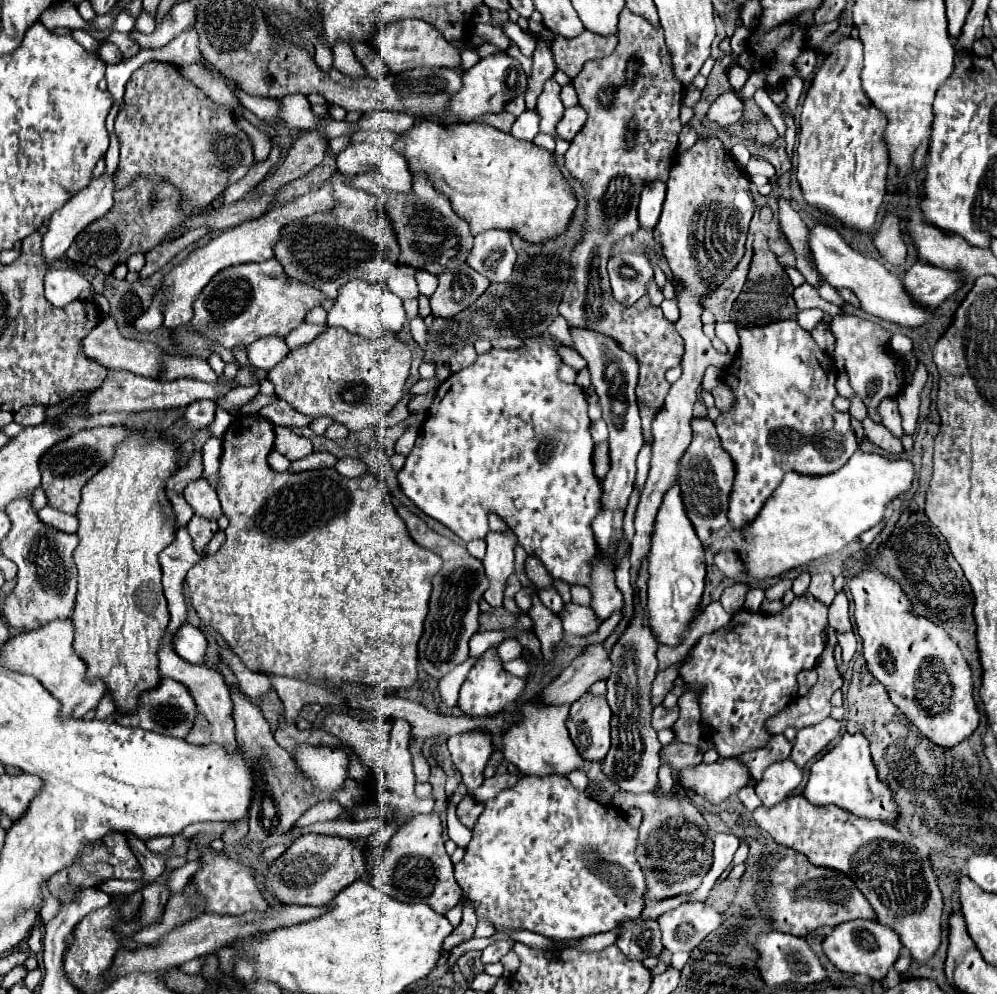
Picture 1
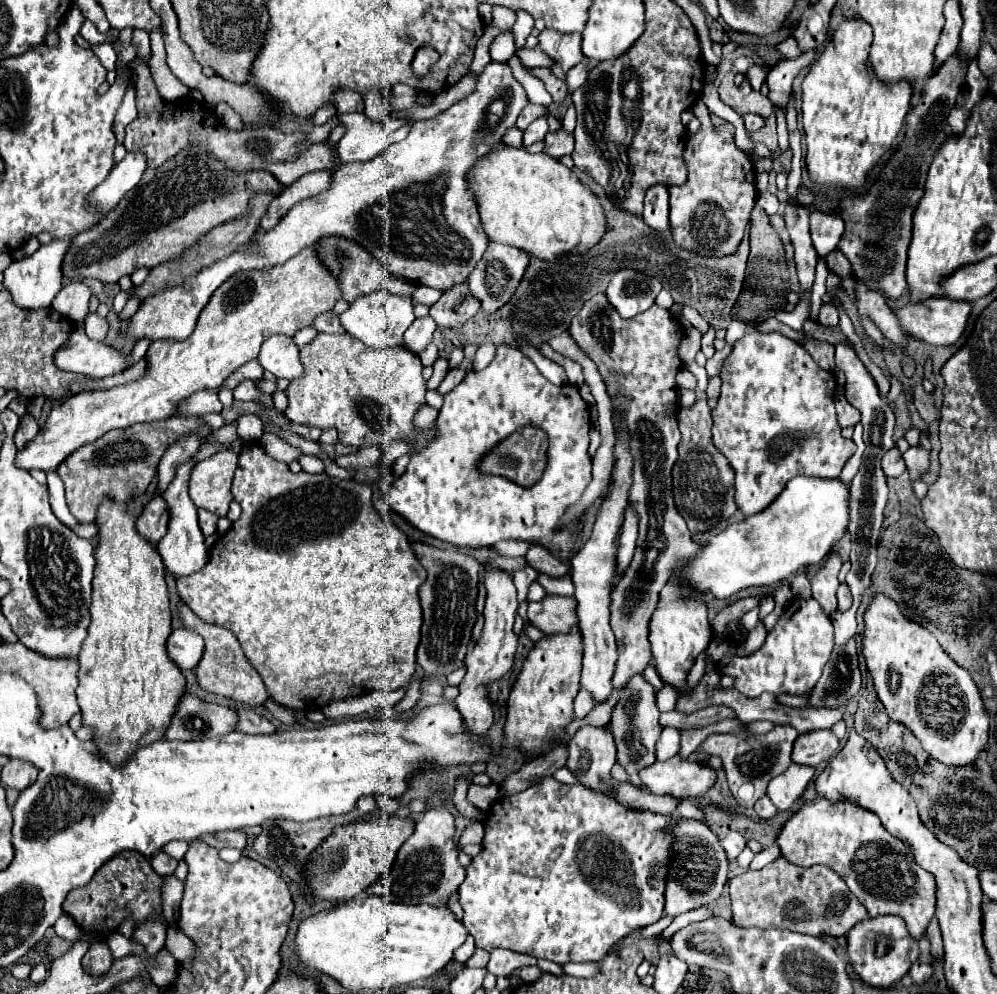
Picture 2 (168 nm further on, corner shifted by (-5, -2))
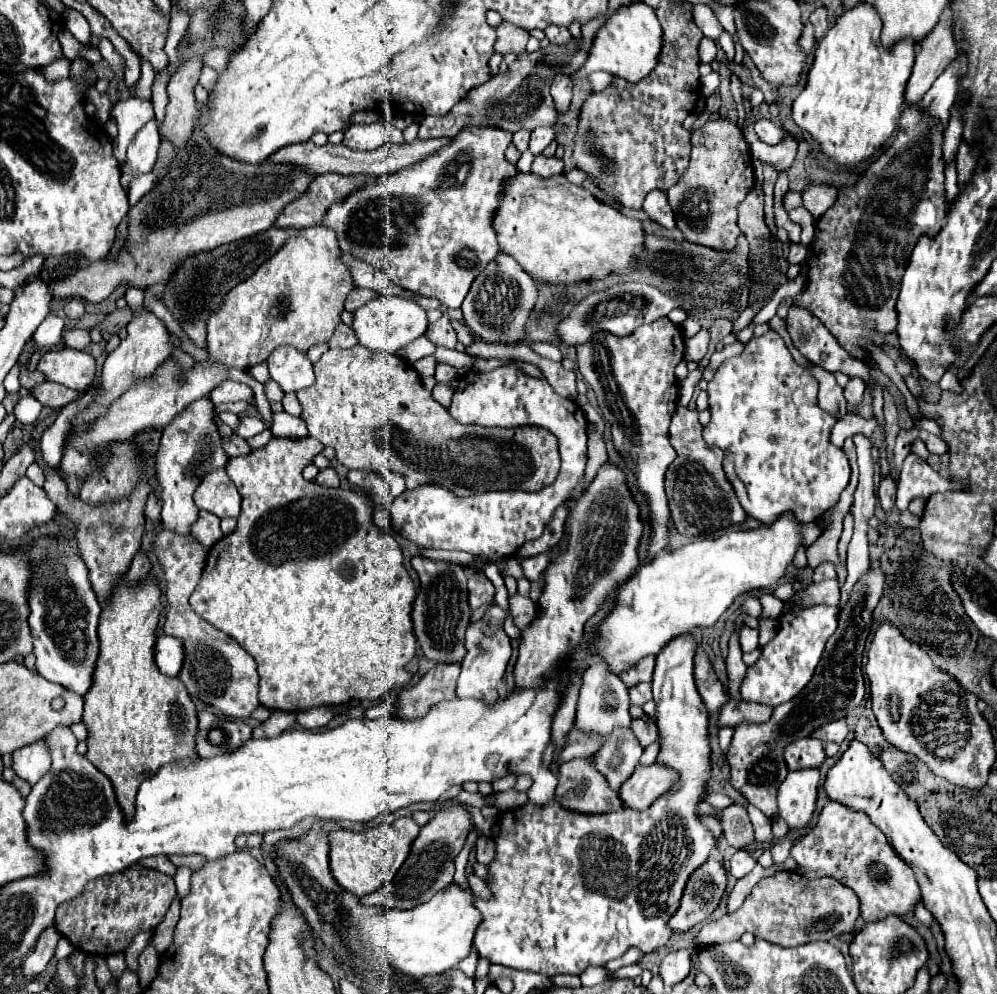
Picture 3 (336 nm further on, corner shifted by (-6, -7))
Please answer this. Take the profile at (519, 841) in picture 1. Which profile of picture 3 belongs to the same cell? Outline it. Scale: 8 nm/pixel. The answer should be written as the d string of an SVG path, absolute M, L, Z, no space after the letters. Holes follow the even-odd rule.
M682 634L676 640L670 640L662 652L656 656L656 668L654 668L654 678L652 678L652 690L654 690L654 702L658 704L658 712L656 712L656 724L660 730L660 746L662 752L658 756L660 764L666 764L670 768L676 768L676 772L680 772L680 784L676 784L674 790L670 790L666 796L660 796L650 808L646 810L632 810L632 808L620 808L618 812L608 812L608 814L582 814L582 812L574 812L564 808L562 804L558 804L556 798L552 798L548 804L544 806L536 806L532 802L526 802L524 806L504 812L500 816L500 820L496 822L498 826L498 834L494 838L496 842L496 858L486 864L488 866L488 888L492 892L492 896L488 900L474 896L474 906L476 910L482 914L482 922L476 928L474 934L474 948L478 950L478 954L482 958L486 958L492 964L504 964L510 968L518 968L518 970L532 970L532 972L540 972L546 976L556 976L556 974L580 974L584 972L588 966L604 966L606 962L622 956L630 946L638 946L642 952L652 952L660 946L664 946L672 934L672 930L668 928L668 918L676 912L678 904L680 904L680 896L682 896L682 888L686 886L686 880L690 876L690 872L694 872L694 868L698 868L698 864L706 862L706 858L712 854L712 848L716 846L716 840L712 838L712 834L700 824L698 814L696 814L696 804L702 800L702 794L706 790L706 784L710 780L710 746L708 746L708 712L706 706L702 704L702 698L698 696L696 690L696 682L694 682L694 656L696 656L696 648L700 646L700 640L694 634Z

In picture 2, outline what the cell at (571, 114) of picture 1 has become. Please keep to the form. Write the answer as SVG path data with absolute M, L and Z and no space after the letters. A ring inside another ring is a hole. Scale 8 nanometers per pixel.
M559 131L559 133L549 133L545 137L543 153L549 153L549 157L561 159L563 155L571 155L571 151L573 151L573 135Z

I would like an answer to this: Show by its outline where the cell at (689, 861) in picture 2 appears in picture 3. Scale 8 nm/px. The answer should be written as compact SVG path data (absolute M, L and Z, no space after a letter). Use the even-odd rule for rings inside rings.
M710 856L710 860L690 874L680 906L668 920L668 926L672 930L690 930L698 922L706 920L718 906L724 890L726 868L720 860Z

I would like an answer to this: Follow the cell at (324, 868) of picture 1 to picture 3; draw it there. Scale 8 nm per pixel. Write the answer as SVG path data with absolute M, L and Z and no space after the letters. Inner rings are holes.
M402 816L392 824L380 824L364 832L350 832L350 830L330 832L330 870L334 880L346 892L356 894L358 898L374 892L378 886L386 884L396 876L418 832L420 826L410 816Z

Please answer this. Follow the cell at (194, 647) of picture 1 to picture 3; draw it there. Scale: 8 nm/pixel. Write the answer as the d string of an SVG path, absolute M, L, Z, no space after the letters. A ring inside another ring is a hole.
M160 636L156 642L156 666L166 676L178 676L184 660L184 644L174 636Z

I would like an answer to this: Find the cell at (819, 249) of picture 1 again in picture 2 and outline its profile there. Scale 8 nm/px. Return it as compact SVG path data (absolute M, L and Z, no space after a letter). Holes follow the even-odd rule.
M941 297L941 299L927 299L915 305L907 305L905 309L895 311L895 315L901 321L901 327L911 331L913 337L933 345L955 345L967 327L971 309L973 309L973 303L969 301L955 301L949 297Z

